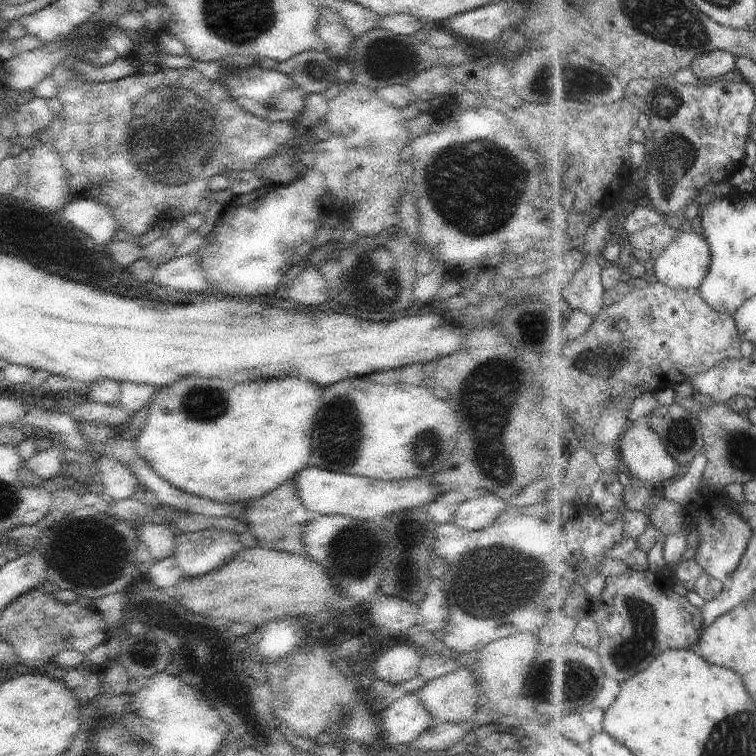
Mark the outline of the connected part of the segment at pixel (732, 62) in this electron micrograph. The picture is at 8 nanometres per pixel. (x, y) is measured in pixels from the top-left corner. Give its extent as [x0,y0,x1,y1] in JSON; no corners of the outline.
[692,50,738,82]

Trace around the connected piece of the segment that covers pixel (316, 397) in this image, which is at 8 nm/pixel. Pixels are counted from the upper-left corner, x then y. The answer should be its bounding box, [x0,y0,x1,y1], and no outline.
[134,376,326,504]

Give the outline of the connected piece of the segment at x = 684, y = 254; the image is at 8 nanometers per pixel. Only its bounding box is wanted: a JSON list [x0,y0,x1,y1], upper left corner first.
[655,228,712,289]

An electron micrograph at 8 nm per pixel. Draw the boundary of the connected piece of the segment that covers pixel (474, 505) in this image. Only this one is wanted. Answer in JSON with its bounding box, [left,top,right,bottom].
[453,494,506,531]

